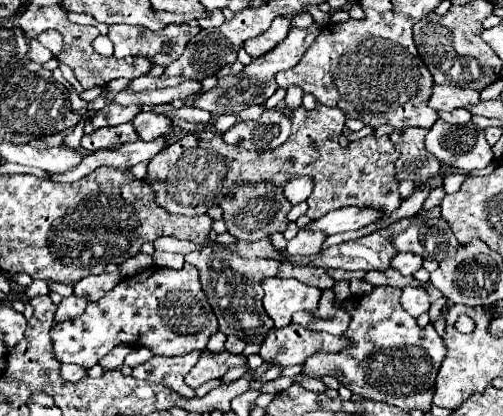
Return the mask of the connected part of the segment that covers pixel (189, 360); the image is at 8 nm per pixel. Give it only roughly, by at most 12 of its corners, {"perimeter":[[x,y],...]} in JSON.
{"perimeter":[[200,353],[152,357],[132,369],[134,379],[160,383],[194,397],[184,375]]}

